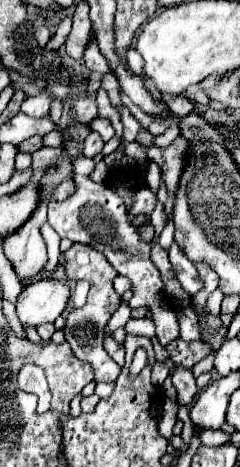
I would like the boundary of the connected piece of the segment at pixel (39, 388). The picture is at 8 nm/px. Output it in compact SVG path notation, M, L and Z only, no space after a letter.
M35 365L23 367L19 371L19 375L17 375L17 383L19 383L19 389L23 389L27 393L35 393L39 397L39 405L37 405L36 413L49 411L49 387L45 383L43 369L39 369Z

